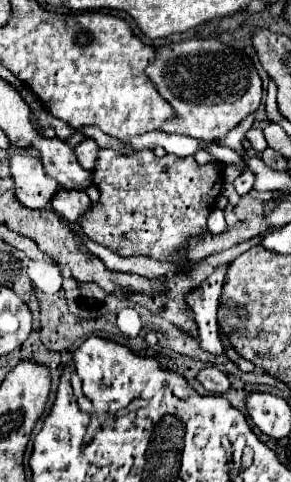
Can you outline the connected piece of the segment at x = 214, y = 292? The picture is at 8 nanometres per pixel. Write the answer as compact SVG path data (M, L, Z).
M223 267L217 269L207 283L201 285L201 289L195 289L191 295L187 295L189 307L195 311L195 321L199 325L199 343L205 351L223 355L223 345L217 335L217 307L223 287Z

